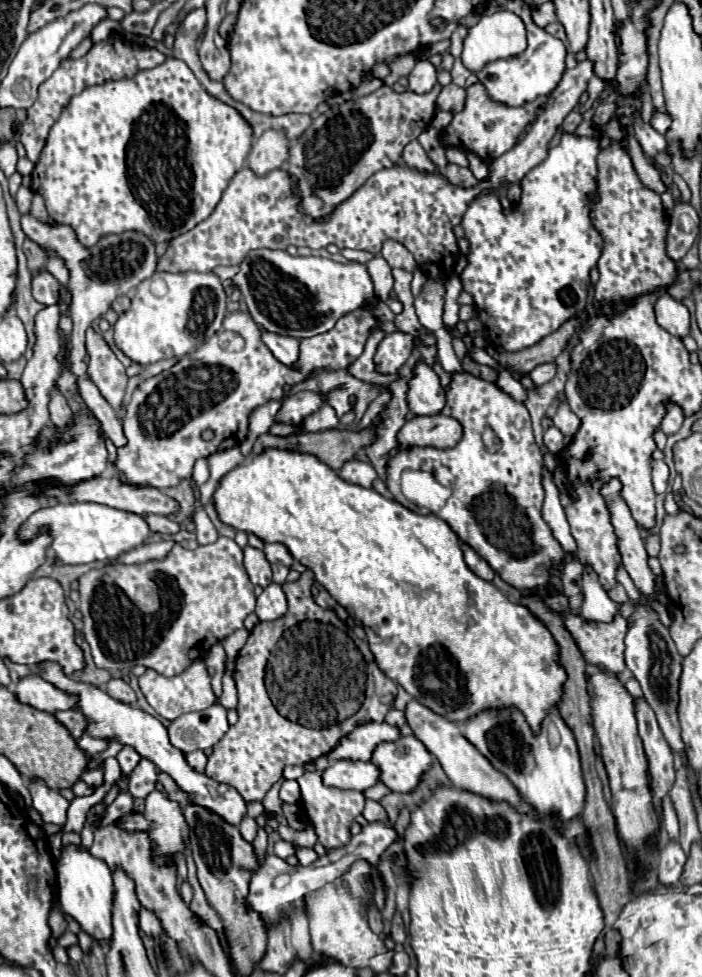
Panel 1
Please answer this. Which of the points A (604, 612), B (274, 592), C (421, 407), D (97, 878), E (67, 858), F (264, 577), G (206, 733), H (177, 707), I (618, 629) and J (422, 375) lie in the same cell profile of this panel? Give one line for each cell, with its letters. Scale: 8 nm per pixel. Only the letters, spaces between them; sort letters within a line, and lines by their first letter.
A
B
C J
D E
F
G
H
I

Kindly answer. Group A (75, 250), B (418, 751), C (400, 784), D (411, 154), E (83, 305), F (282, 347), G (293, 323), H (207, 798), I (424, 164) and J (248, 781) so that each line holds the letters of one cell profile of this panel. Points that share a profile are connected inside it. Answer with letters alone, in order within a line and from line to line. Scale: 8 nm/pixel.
A E
B C
D I
F
G
H
J

